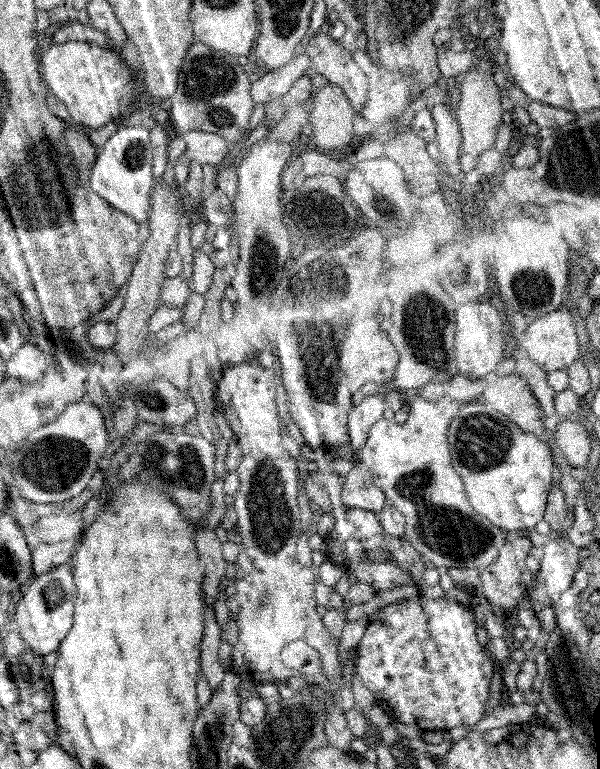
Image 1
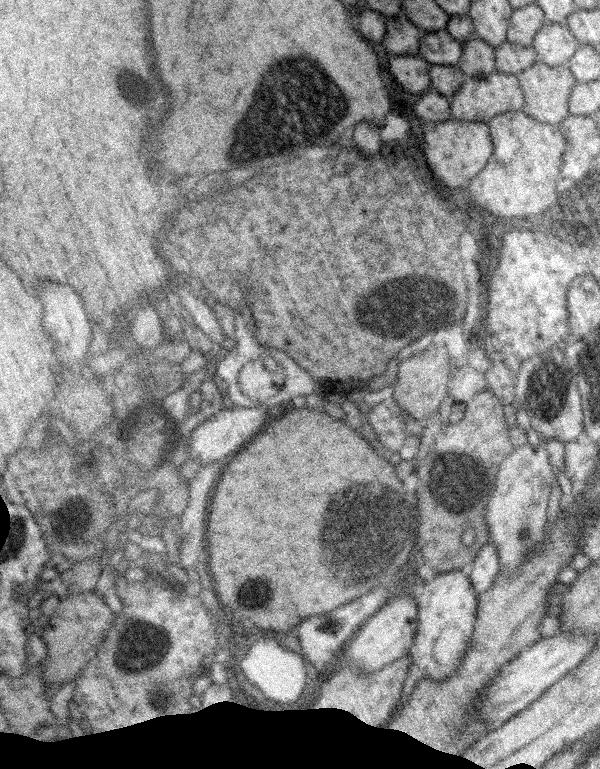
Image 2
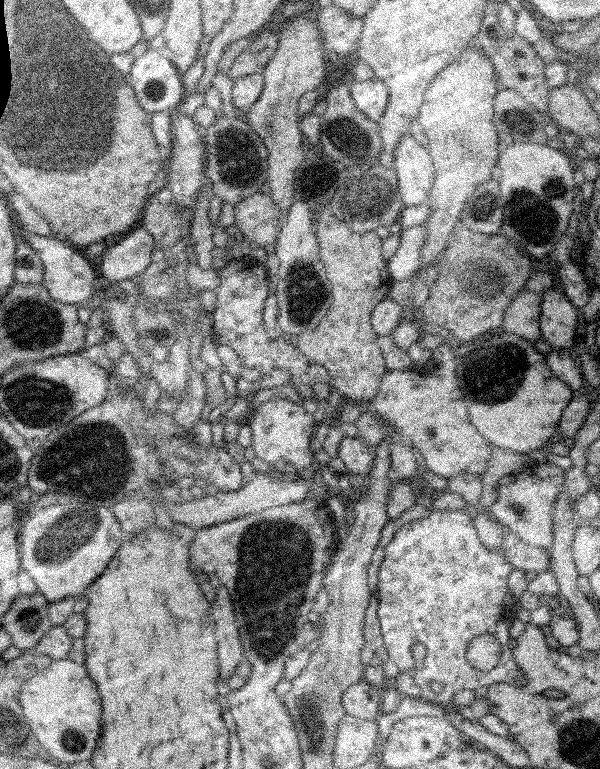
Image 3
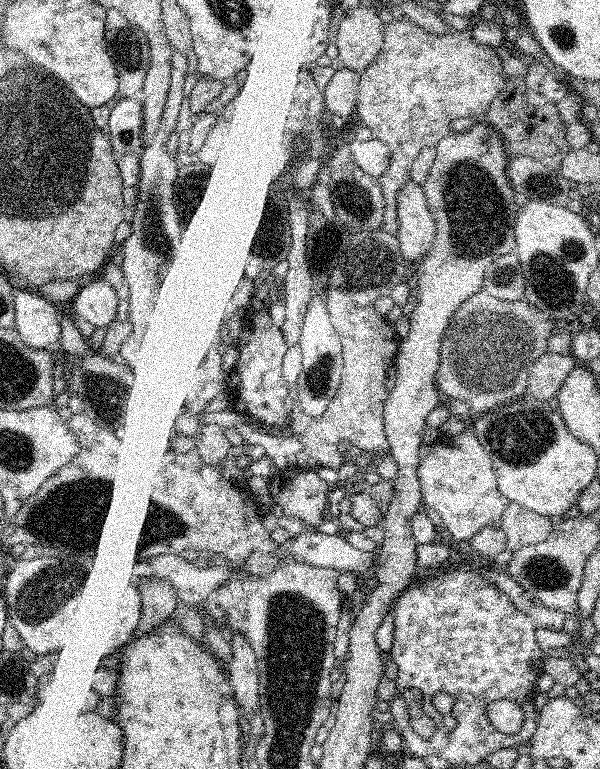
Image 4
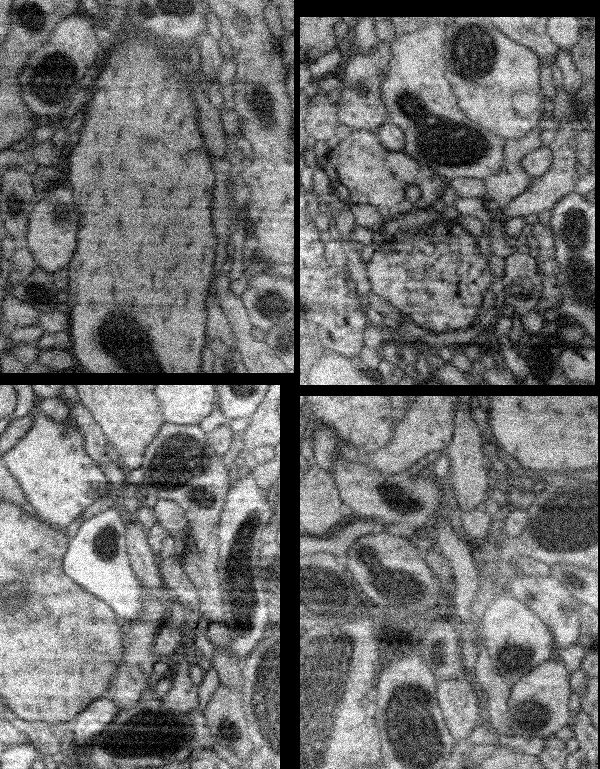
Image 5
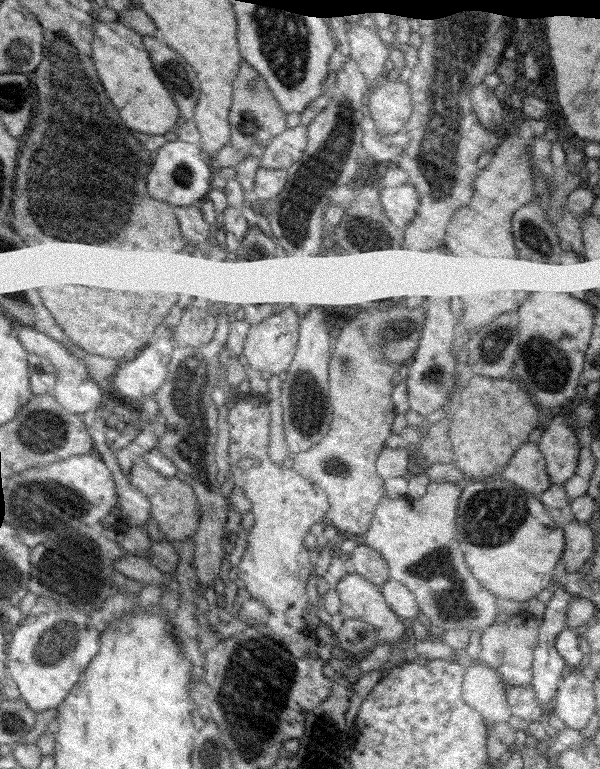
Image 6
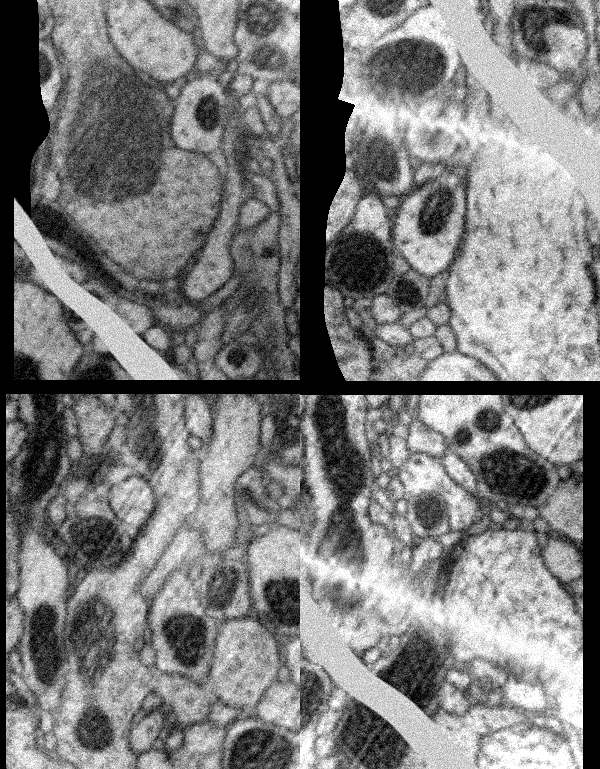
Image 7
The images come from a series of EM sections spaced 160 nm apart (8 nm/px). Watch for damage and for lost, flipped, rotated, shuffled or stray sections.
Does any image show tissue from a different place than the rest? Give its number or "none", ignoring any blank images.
2

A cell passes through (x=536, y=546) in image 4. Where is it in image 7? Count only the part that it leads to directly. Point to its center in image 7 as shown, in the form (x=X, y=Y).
(x=571, y=515)

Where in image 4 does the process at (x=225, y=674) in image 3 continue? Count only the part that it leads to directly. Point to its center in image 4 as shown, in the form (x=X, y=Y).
(x=243, y=673)

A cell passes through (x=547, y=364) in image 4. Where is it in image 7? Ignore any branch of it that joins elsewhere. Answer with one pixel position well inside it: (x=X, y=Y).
(x=286, y=704)

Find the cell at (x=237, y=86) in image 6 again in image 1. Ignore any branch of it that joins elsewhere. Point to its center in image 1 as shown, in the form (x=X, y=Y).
(x=214, y=95)

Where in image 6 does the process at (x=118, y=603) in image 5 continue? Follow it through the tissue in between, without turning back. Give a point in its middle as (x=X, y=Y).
(x=178, y=176)

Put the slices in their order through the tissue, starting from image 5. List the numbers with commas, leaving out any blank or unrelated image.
5, 1, 7, 6, 3, 4

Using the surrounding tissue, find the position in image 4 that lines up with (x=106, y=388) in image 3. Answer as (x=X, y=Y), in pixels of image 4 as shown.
(x=87, y=442)

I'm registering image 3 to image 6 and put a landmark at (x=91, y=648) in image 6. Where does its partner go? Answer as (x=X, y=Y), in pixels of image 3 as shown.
(x=105, y=537)

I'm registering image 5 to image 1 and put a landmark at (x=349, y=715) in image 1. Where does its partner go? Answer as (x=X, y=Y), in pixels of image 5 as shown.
(x=362, y=334)

